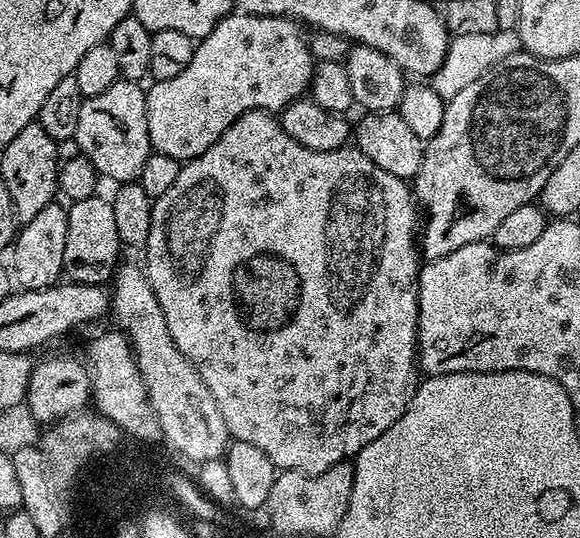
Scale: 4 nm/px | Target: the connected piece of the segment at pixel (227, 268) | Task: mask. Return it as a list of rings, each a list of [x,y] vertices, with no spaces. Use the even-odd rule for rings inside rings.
[[[248,110],[243,116],[239,116],[239,120],[235,120],[235,124],[231,124],[231,128],[227,128],[227,132],[223,132],[223,136],[219,136],[219,140],[215,140],[215,144],[211,144],[211,148],[207,148],[207,152],[190,158],[182,165],[175,184],[171,184],[171,188],[167,188],[167,192],[163,192],[163,196],[153,202],[150,235],[147,236],[143,247],[146,258],[146,262],[143,262],[143,269],[148,274],[151,288],[159,300],[159,308],[163,308],[163,320],[167,320],[167,332],[171,332],[171,340],[175,340],[179,352],[183,352],[187,361],[197,369],[203,384],[207,384],[211,396],[215,396],[215,404],[219,404],[219,412],[223,412],[223,420],[227,420],[230,439],[255,444],[255,448],[267,452],[267,456],[271,456],[278,471],[294,470],[304,474],[318,474],[319,472],[327,472],[327,468],[340,462],[356,459],[360,450],[367,448],[367,444],[371,444],[371,440],[383,436],[383,432],[387,432],[387,428],[391,428],[391,424],[395,424],[395,420],[399,420],[399,416],[403,416],[403,412],[411,404],[419,385],[419,377],[417,378],[417,374],[419,375],[419,347],[417,345],[417,317],[419,316],[419,304],[417,303],[419,261],[417,262],[417,258],[419,259],[419,246],[415,241],[418,230],[419,206],[406,179],[391,176],[391,172],[383,172],[383,168],[379,168],[379,164],[367,160],[367,156],[363,156],[363,152],[356,148],[342,148],[331,152],[315,152],[311,148],[303,148],[303,144],[291,140],[291,136],[283,129],[280,121],[267,110]]]

